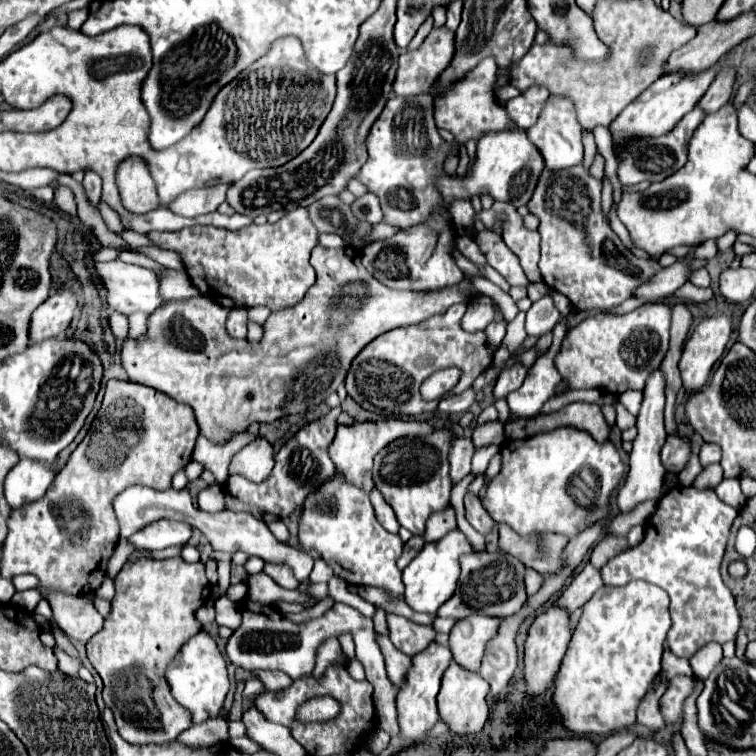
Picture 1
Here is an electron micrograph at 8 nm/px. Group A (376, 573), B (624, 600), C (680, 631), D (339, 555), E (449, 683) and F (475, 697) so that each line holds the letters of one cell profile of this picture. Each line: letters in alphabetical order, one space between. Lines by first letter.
A D
B
C
E F

